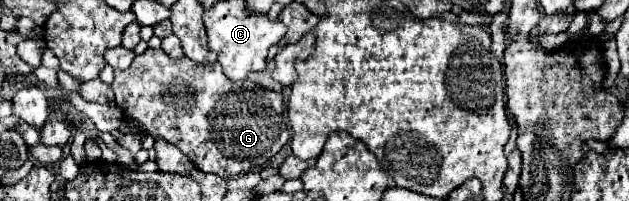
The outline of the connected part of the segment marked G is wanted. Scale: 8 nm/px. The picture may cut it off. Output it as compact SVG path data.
M146 49L146 53L136 55L130 69L114 71L114 75L112 89L116 93L116 105L124 115L136 117L148 135L164 137L168 143L176 145L204 173L234 179L268 163L290 139L284 95L264 89L250 79L230 81L218 63L200 65L188 57L170 59L162 49Z

